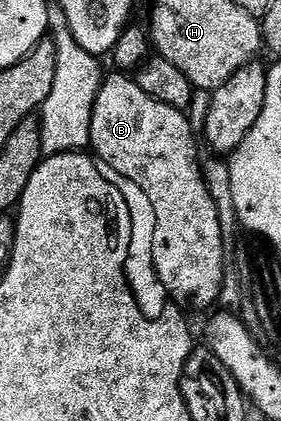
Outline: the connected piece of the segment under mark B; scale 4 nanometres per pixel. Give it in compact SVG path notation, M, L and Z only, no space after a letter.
M105 77L101 81L92 109L91 153L117 179L125 178L126 181L140 186L141 192L148 197L148 202L152 205L152 218L156 221L156 227L152 230L152 266L156 269L156 278L164 285L165 292L177 302L173 303L180 308L189 306L192 310L211 311L211 306L216 306L220 301L226 257L216 199L209 183L208 186L204 183L200 166L196 163L196 142L192 139L192 126L183 109L146 93L133 79L132 82L128 79L131 77L120 77L124 78Z

